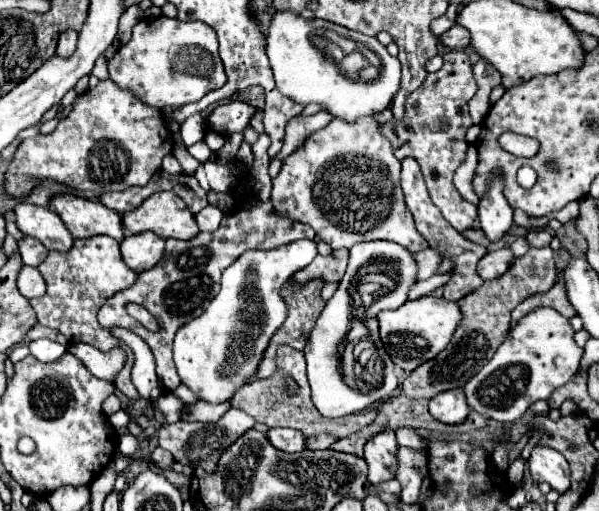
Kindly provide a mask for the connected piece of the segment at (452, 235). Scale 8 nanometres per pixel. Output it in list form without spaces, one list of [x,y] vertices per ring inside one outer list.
[[[407,158],[403,160],[403,170],[401,170],[401,190],[403,190],[403,196],[405,196],[405,206],[409,208],[409,212],[413,214],[415,218],[415,228],[417,232],[427,240],[427,244],[437,250],[443,258],[451,258],[453,260],[453,278],[443,286],[443,296],[447,300],[461,300],[463,296],[467,296],[469,292],[473,292],[475,288],[479,288],[483,284],[483,280],[477,276],[475,268],[477,268],[477,262],[485,256],[487,248],[467,240],[461,236],[461,232],[457,232],[447,220],[443,220],[439,208],[431,202],[429,194],[427,194],[427,188],[425,188],[425,182],[423,182],[423,174],[419,174],[419,164],[413,160],[413,158]]]

